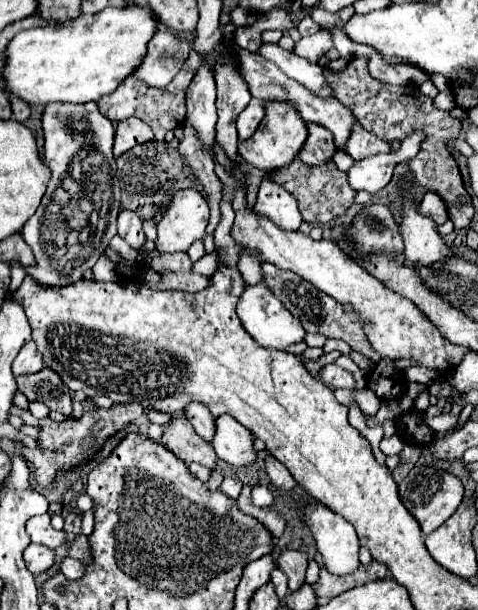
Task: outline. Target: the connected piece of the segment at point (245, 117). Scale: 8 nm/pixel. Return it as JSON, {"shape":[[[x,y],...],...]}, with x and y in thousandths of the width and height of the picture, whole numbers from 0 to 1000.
{"shape":[[[525,162],[521,172],[496,192],[496,218],[500,218],[504,231],[521,228],[533,218],[533,211],[546,202],[550,189],[554,189],[554,169],[538,166],[538,162]]]}

